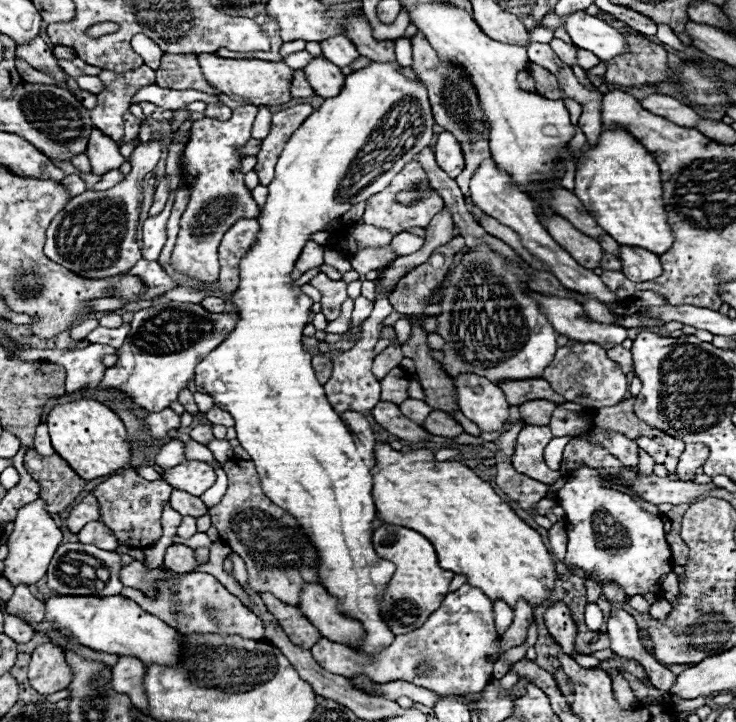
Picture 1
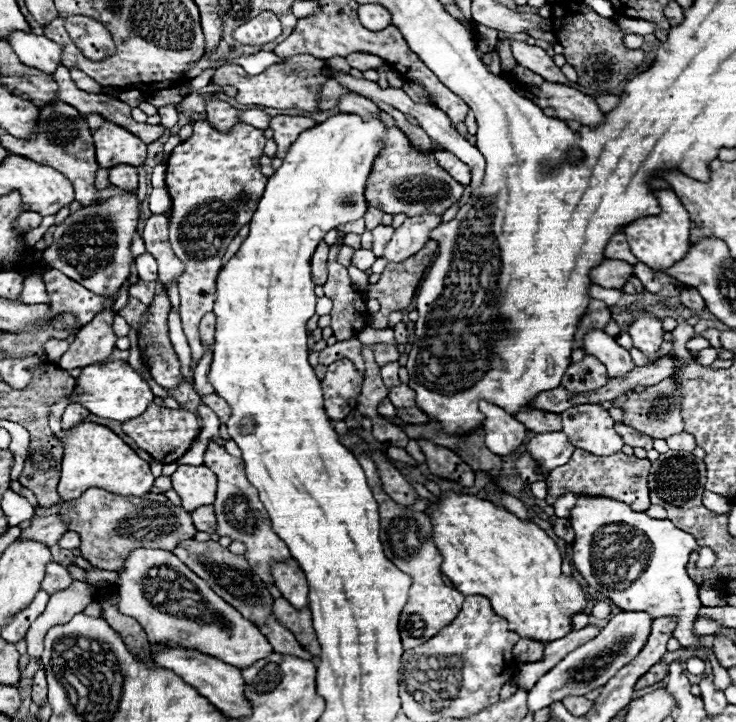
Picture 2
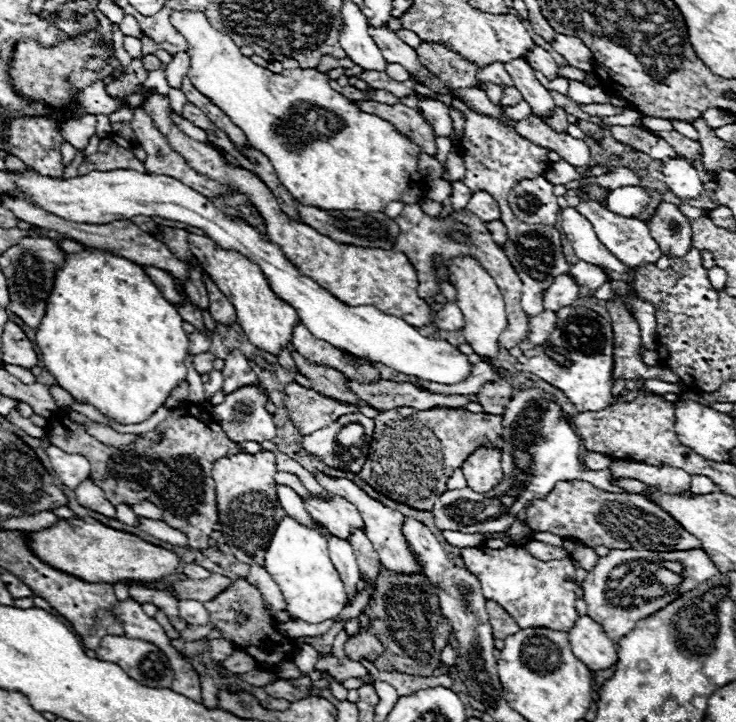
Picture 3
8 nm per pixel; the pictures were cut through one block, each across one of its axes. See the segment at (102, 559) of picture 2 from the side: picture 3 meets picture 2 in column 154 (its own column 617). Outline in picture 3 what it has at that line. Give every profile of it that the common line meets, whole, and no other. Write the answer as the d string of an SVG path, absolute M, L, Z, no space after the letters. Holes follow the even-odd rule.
M558 482L554 490L538 500L532 502L526 514L526 522L534 532L552 532L558 536L572 536L576 540L582 540L586 546L596 548L596 546L606 546L606 548L636 548L636 550L654 550L654 552L674 552L674 550L696 550L702 548L702 542L694 538L690 532L686 532L674 516L670 516L666 510L656 506L644 496L638 494L614 494L614 492L604 492L590 482Z

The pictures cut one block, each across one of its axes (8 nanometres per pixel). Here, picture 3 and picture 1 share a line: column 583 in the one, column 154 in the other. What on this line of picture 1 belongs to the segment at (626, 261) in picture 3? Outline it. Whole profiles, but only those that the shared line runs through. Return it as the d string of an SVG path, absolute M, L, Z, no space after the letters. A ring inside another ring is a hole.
M162 176L158 186L156 186L156 194L154 194L154 204L150 208L150 216L160 214L160 210L164 210L166 200L168 200L168 176Z

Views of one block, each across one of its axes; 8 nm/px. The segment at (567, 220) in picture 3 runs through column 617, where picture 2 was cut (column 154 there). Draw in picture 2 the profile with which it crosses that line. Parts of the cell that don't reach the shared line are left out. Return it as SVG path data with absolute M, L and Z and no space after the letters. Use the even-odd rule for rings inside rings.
M144 252L144 254L140 254L136 258L136 270L138 270L140 280L156 280L158 278L158 274L156 274L156 270L158 270L156 260L148 252Z

